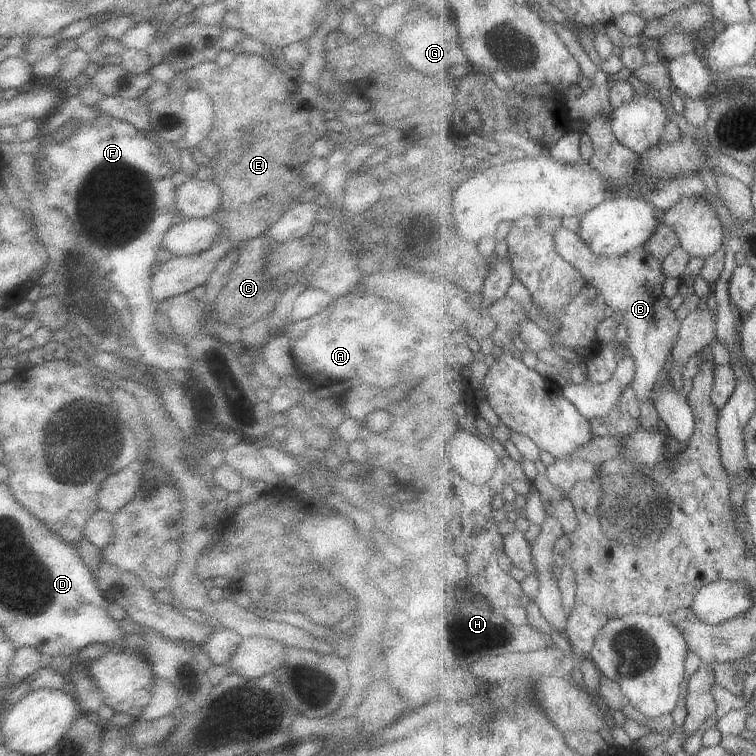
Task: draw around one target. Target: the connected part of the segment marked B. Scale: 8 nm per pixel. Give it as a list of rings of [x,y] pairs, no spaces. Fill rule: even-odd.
[[[565,226],[559,229],[559,232],[555,232],[555,243],[558,247],[558,254],[562,255],[567,262],[573,264],[583,274],[583,278],[599,292],[599,296],[605,299],[607,306],[616,312],[624,326],[627,327],[625,344],[631,358],[633,358],[633,362],[635,362],[635,378],[633,378],[631,388],[635,390],[635,396],[639,400],[639,410],[641,410],[641,416],[639,416],[640,427],[645,428],[645,430],[657,430],[657,424],[659,424],[661,418],[654,404],[654,391],[663,370],[671,360],[673,346],[675,346],[683,326],[683,320],[677,318],[676,310],[669,306],[670,299],[662,292],[662,284],[665,282],[666,277],[665,272],[663,272],[663,262],[659,258],[655,258],[655,254],[647,254],[647,250],[641,246],[622,257],[607,257],[595,254],[576,232],[565,228]]]

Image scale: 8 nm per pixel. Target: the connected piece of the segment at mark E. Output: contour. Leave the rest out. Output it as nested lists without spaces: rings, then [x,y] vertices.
[[[242,51],[236,55],[235,60],[233,60],[233,63],[229,64],[229,66],[219,67],[215,61],[200,63],[192,68],[183,70],[178,74],[178,76],[183,76],[183,78],[187,79],[186,82],[189,88],[188,90],[203,90],[212,103],[213,121],[211,131],[208,133],[207,138],[209,139],[209,142],[215,145],[217,153],[211,162],[213,174],[209,179],[221,190],[222,195],[221,205],[219,206],[217,213],[213,216],[217,222],[219,222],[219,236],[215,238],[215,242],[211,244],[211,248],[201,254],[189,257],[171,256],[167,262],[156,265],[151,274],[149,284],[149,294],[151,294],[151,300],[153,300],[155,305],[157,302],[163,302],[163,300],[167,300],[167,298],[172,298],[173,296],[182,294],[183,292],[190,292],[196,286],[203,285],[209,279],[209,276],[211,276],[213,270],[217,267],[217,264],[221,262],[221,258],[227,254],[227,250],[231,250],[231,248],[235,248],[235,246],[243,247],[245,242],[249,242],[249,240],[260,236],[267,228],[269,228],[269,226],[271,226],[271,224],[275,224],[275,222],[281,218],[281,214],[284,214],[288,210],[287,208],[289,208],[289,206],[292,207],[300,201],[301,192],[308,189],[309,186],[312,186],[311,182],[309,182],[309,179],[304,174],[303,167],[313,156],[312,144],[318,139],[318,137],[314,135],[314,130],[309,123],[309,110],[311,109],[311,104],[307,103],[301,97],[299,83],[293,79],[290,79],[278,68],[278,66],[275,66],[273,62],[270,62],[266,56],[248,54]]]

